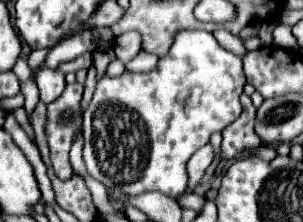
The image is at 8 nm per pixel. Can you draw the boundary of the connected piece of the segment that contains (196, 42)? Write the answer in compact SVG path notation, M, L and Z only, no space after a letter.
M178 30L174 34L174 42L172 42L172 48L170 48L168 54L164 58L158 60L158 66L152 70L152 72L126 72L122 76L116 76L116 78L110 78L110 76L104 76L96 90L94 90L94 98L90 102L90 106L86 108L84 112L84 122L82 122L82 128L84 128L84 150L82 150L82 156L84 156L84 164L86 164L86 170L92 178L100 180L106 188L114 188L126 196L134 196L134 194L140 194L140 192L148 192L148 190L158 190L166 196L174 196L174 194L182 194L186 190L186 184L188 184L188 172L186 172L186 162L190 160L190 156L202 148L204 144L208 144L210 136L214 132L222 132L228 124L232 124L234 118L240 116L240 94L244 90L244 84L246 84L246 78L244 78L244 72L242 72L242 58L228 52L226 48L222 48L218 44L218 40L210 34L210 32L204 32L204 30Z

